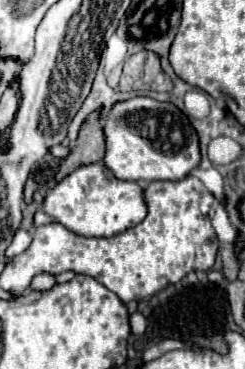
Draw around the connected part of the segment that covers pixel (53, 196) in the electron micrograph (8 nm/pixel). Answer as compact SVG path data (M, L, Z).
M103 162L87 164L63 178L45 194L43 212L71 232L83 236L115 236L131 226L137 226L147 216L147 202L143 202L143 186L139 182L123 182L105 168Z

